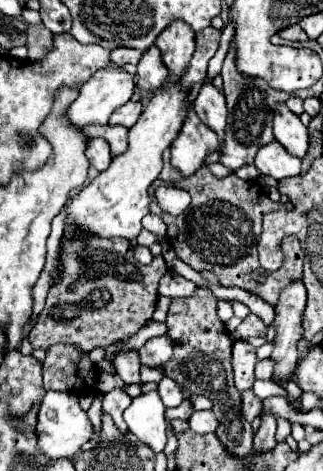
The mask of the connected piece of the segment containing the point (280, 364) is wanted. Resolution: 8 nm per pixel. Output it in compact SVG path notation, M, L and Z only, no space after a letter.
M302 280L290 282L282 292L274 306L274 350L270 358L274 364L272 380L278 386L284 386L288 380L292 380L292 374L296 370L298 360L298 344L302 340L302 314L306 308L306 288Z

